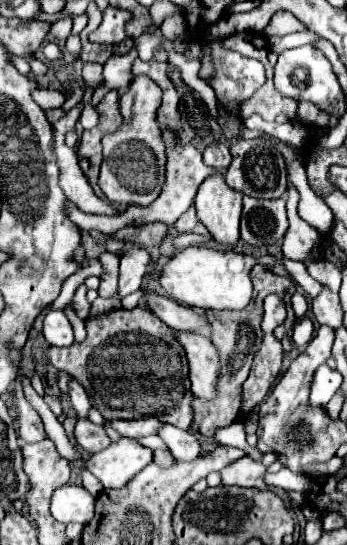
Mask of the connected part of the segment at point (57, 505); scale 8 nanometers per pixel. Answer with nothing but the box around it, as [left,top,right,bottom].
[52,486,94,524]

